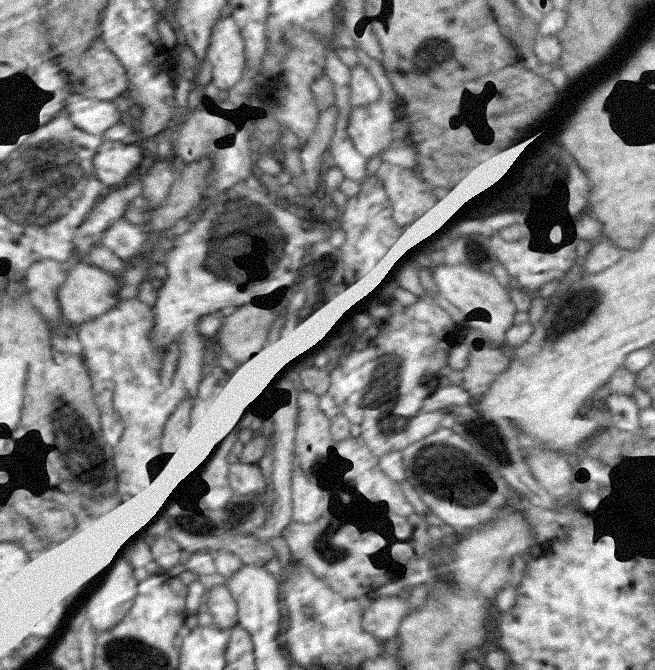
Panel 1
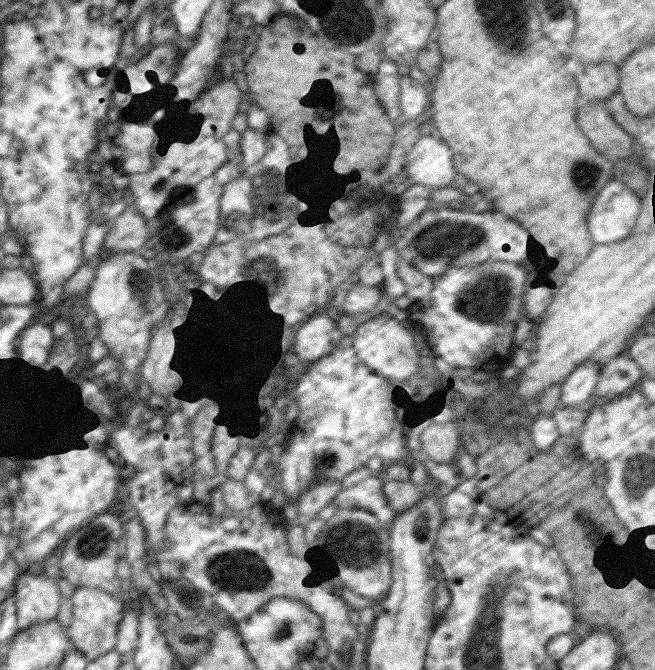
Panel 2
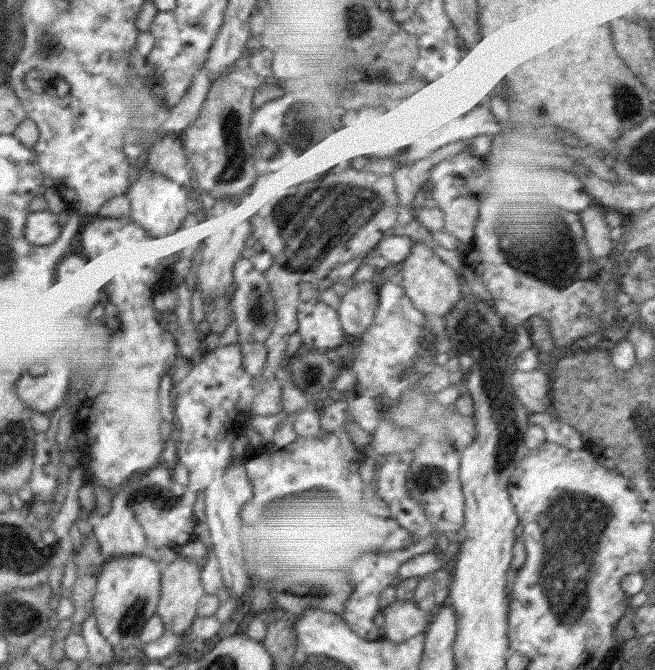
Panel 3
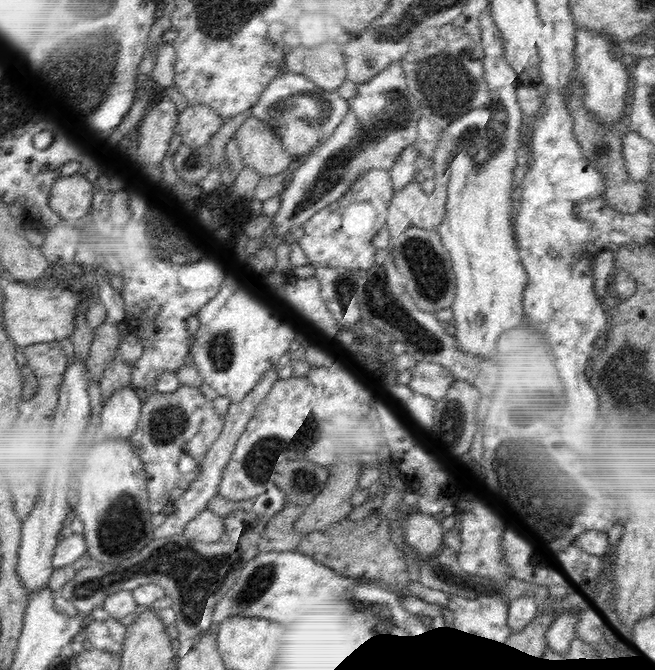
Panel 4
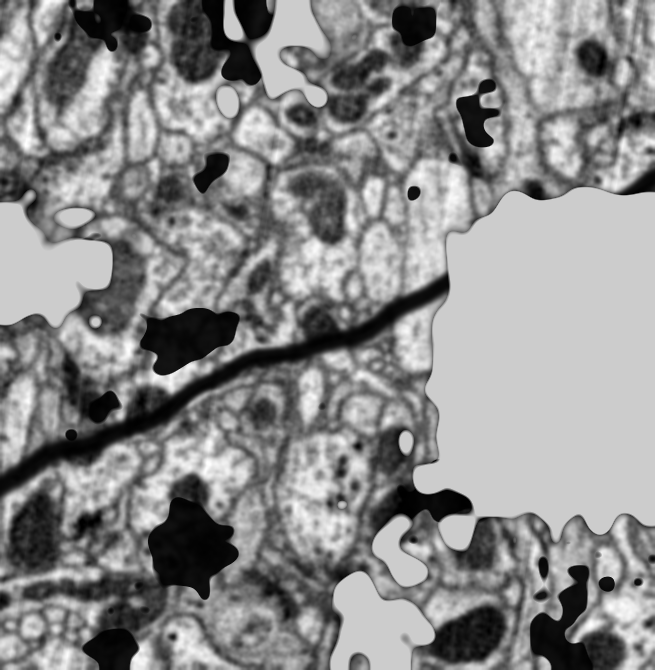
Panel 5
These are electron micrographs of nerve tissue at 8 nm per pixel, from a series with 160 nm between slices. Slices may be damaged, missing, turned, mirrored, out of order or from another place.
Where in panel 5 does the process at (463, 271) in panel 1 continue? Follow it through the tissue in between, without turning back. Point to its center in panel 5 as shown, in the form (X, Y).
(381, 255)

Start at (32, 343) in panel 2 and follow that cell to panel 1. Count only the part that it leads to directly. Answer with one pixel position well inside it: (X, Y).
(125, 240)

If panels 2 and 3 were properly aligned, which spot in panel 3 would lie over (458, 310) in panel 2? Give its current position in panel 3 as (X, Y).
(511, 265)

